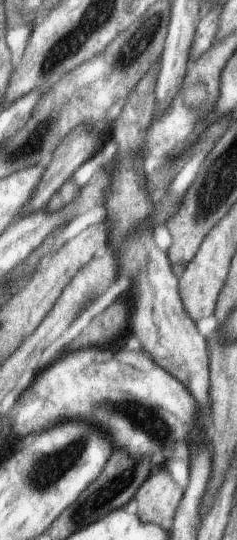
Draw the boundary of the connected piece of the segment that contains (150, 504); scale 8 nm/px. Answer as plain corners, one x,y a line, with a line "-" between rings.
161,467
157,474
156,472
153,472
149,475
147,480
145,480
145,482
141,485
141,488
137,490
133,498
134,506
131,508
137,511
142,520
147,524
163,524
163,520
165,520
165,518
173,516
173,512
178,510
177,504
182,502
181,496
184,495
185,493
183,492
183,489
180,486
177,488
177,482
171,478
169,470

